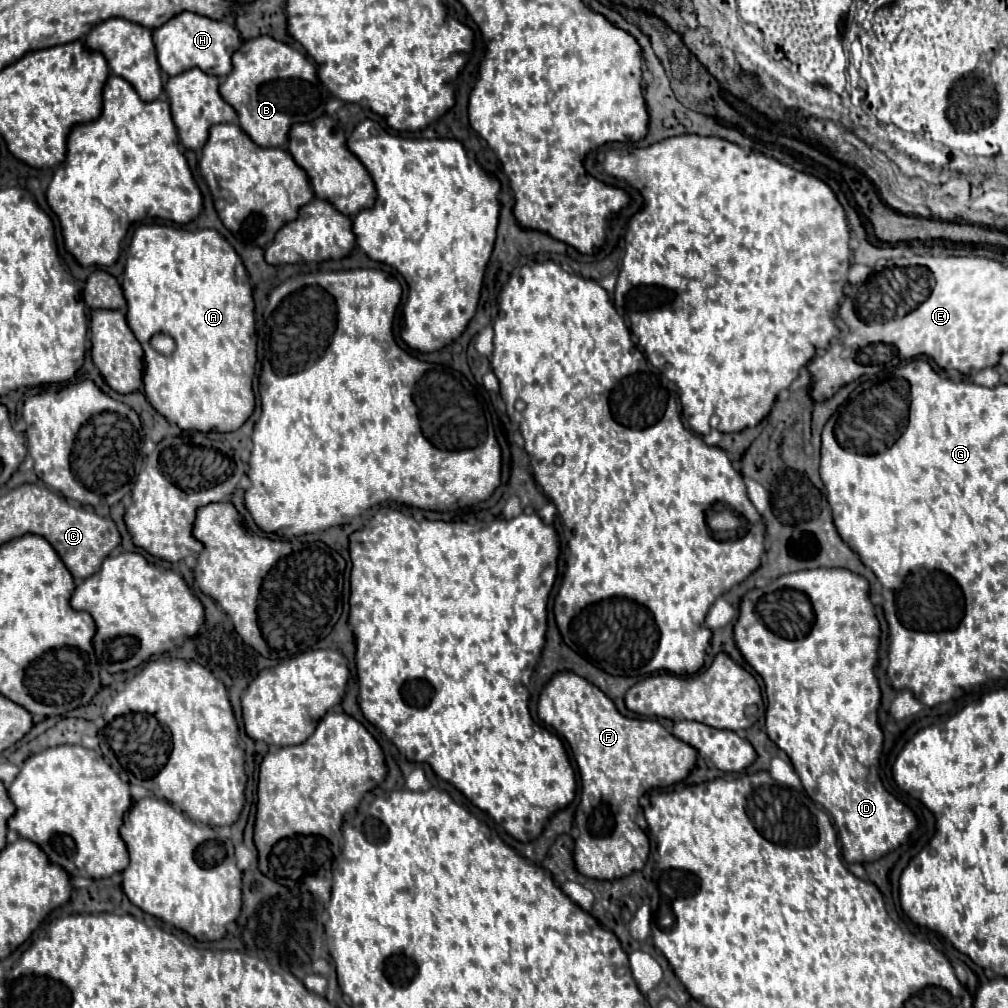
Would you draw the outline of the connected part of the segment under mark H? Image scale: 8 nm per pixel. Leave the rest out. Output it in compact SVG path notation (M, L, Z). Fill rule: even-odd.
M190 11L174 15L168 23L154 29L154 45L158 55L158 65L168 75L180 75L188 69L202 69L214 77L226 77L232 71L230 57L242 45L242 39L234 25L210 17L202 17Z

